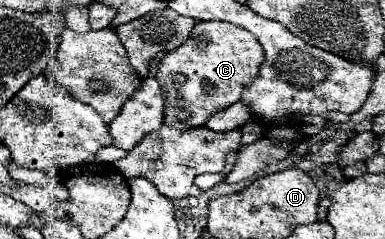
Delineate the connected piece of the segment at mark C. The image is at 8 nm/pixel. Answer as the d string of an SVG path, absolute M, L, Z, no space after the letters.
M224 21L196 23L186 43L170 51L158 65L156 79L164 95L164 123L180 131L206 125L212 113L240 101L242 91L258 77L262 63L264 49L250 31Z

